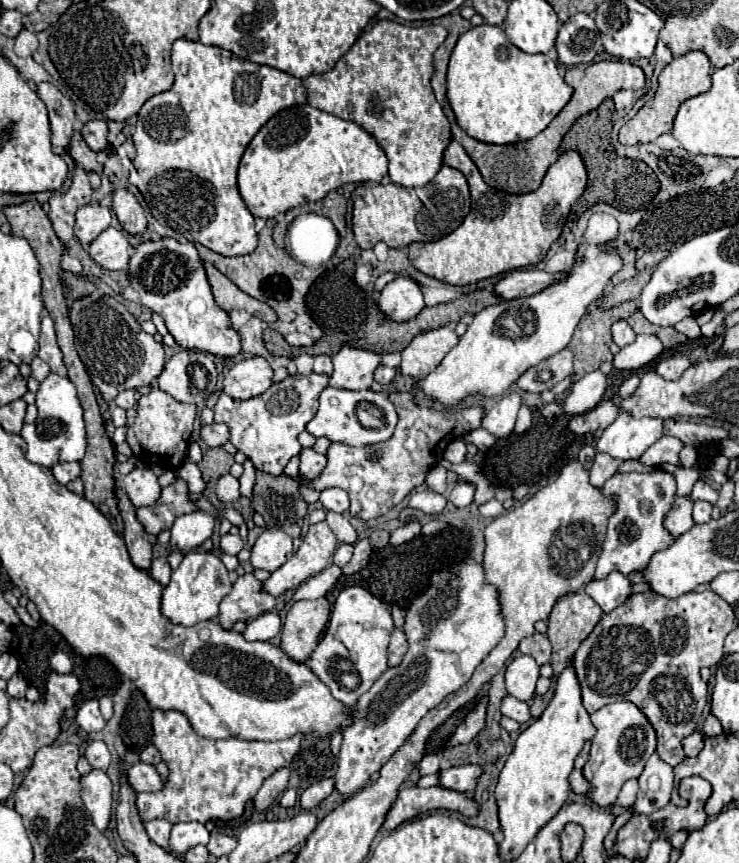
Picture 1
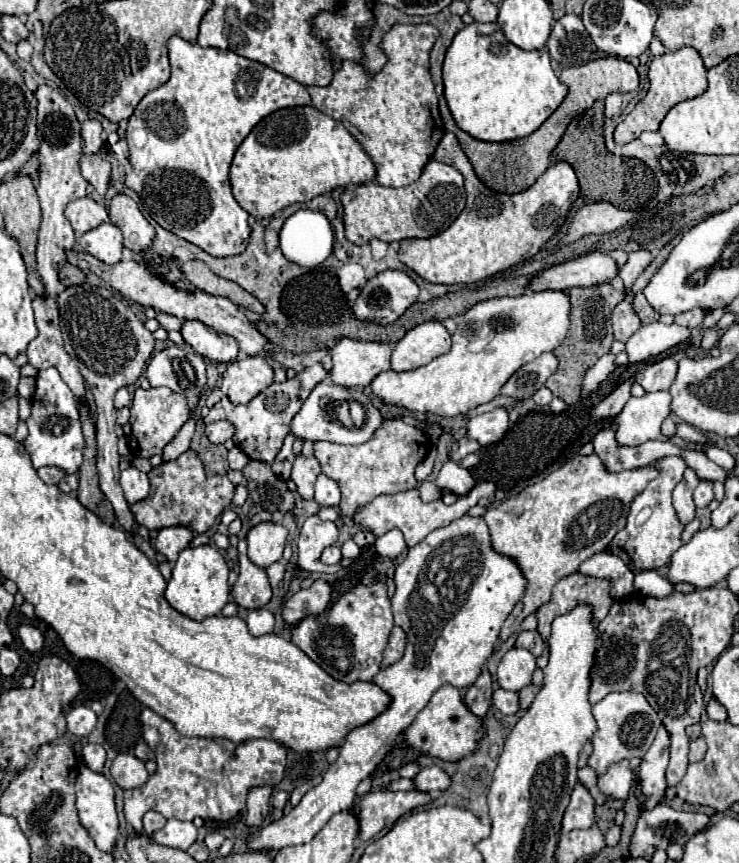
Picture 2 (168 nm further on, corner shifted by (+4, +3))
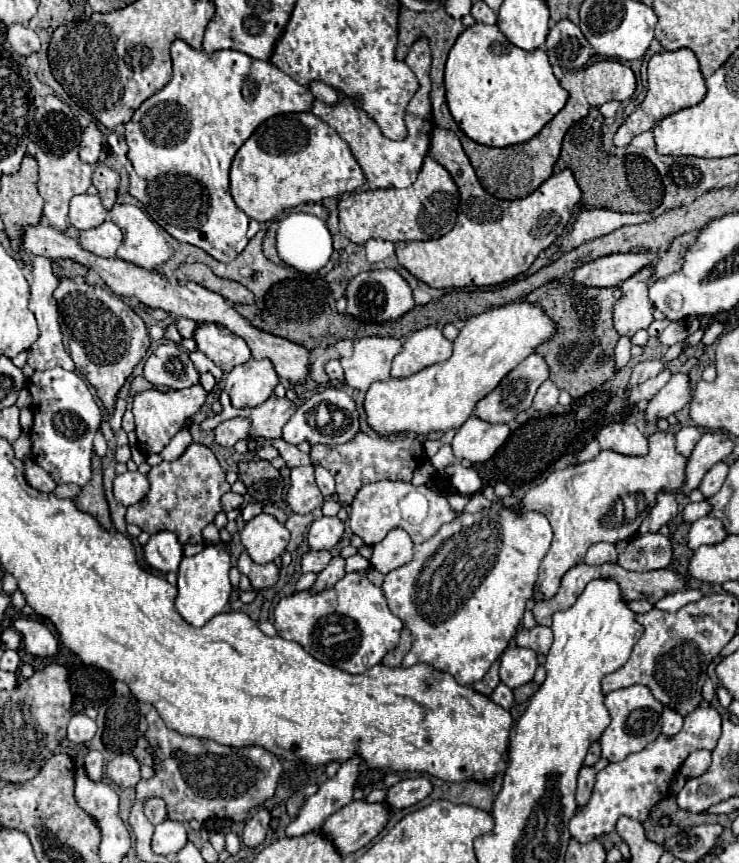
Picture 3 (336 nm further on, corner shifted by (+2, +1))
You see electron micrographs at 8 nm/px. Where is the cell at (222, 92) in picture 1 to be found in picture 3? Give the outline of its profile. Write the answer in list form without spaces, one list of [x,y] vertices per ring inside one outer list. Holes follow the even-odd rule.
[[[177,39],[171,45],[171,59],[171,81],[153,97],[143,101],[133,119],[125,123],[125,141],[129,147],[127,157],[137,175],[147,181],[145,191],[131,195],[143,203],[149,217],[157,221],[173,239],[201,247],[217,261],[229,263],[249,241],[245,237],[249,217],[235,205],[229,193],[229,167],[235,153],[265,119],[279,113],[311,111],[315,97],[307,87],[293,81],[269,61],[253,59],[241,51],[205,53]]]

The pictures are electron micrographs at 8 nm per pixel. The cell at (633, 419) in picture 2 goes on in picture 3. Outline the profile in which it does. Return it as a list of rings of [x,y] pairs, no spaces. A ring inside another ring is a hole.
[[[675,373],[667,385],[649,401],[645,411],[647,421],[655,423],[657,417],[667,417],[675,411],[681,411],[691,401],[691,379],[687,373]]]

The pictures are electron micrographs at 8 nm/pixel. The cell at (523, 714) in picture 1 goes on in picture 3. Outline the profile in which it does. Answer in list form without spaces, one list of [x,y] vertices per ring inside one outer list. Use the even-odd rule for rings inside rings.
[[[499,683],[499,685],[493,689],[491,699],[493,699],[497,705],[501,705],[503,709],[511,709],[511,705],[513,705],[513,691],[511,691],[505,683]]]

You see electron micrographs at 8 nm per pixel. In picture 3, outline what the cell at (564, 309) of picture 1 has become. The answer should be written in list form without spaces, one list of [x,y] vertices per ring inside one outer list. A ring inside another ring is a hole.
[[[507,303],[503,307],[493,307],[477,317],[467,319],[467,325],[461,329],[459,337],[453,343],[453,355],[443,361],[435,363],[411,377],[405,379],[389,379],[381,383],[373,383],[365,395],[363,409],[367,425],[377,435],[397,435],[397,433],[417,433],[429,435],[435,431],[449,431],[459,429],[473,413],[475,403],[483,399],[483,395],[491,393],[499,381],[515,369],[527,355],[535,351],[539,343],[545,343],[555,333],[555,323],[543,315],[543,309],[531,303]]]

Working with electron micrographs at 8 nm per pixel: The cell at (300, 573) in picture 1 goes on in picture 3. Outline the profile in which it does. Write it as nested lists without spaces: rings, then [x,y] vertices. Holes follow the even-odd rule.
[[[319,517],[313,521],[307,533],[309,547],[315,551],[333,549],[341,541],[343,531],[345,531],[345,523],[339,517]]]

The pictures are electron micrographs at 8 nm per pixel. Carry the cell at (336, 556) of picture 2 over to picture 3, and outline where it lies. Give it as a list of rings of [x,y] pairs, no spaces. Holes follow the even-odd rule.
[[[307,551],[301,557],[301,571],[303,573],[319,573],[319,571],[323,571],[323,567],[329,561],[331,561],[329,551]]]

